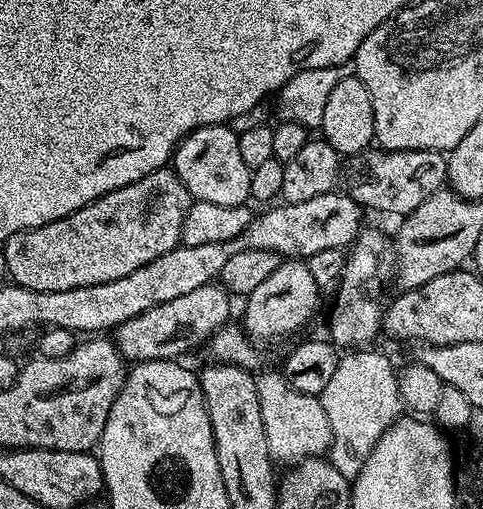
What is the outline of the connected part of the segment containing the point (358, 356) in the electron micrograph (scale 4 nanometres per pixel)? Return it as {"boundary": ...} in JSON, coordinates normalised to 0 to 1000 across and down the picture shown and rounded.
{"boundary":[[[737,684],[714,694],[706,701],[700,723],[692,723],[692,739],[683,754],[658,778],[667,796],[675,802],[675,825],[683,825],[683,849],[687,851],[687,882],[683,904],[708,935],[735,943],[749,927],[774,872],[795,851],[830,819],[832,792],[828,788],[828,745],[822,721],[812,721],[812,711],[795,695],[785,695],[772,684]]]}

